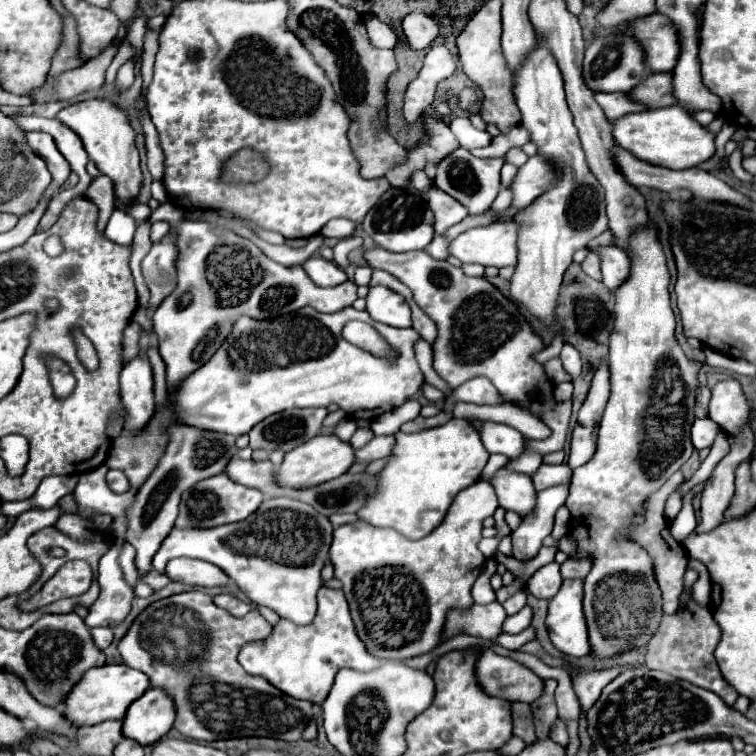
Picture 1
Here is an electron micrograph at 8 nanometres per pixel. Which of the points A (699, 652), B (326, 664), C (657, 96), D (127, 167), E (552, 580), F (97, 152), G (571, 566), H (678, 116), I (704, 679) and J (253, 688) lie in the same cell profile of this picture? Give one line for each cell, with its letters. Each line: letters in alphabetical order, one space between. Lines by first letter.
A I
B
C
D F
E
G
H
J

